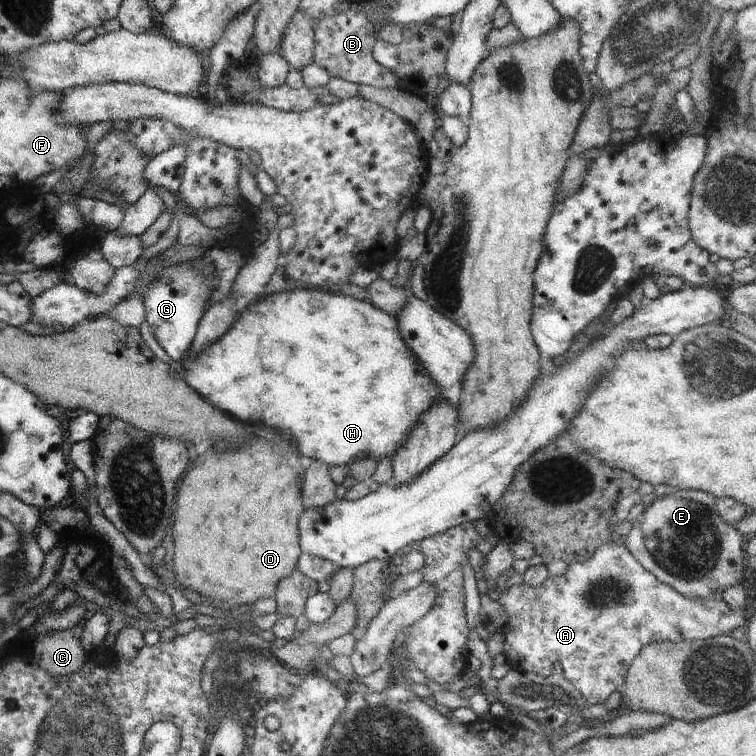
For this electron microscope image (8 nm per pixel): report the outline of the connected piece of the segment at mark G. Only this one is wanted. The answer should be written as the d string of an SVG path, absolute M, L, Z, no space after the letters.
M203 255L191 261L192 264L186 264L182 268L167 267L166 272L152 282L143 298L145 320L152 328L158 344L172 360L179 362L182 362L189 352L200 320L208 310L206 306L210 304L209 301L219 284L216 265L210 257Z

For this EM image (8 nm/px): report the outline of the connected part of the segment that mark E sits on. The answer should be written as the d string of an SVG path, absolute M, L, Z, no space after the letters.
M676 489L672 494L657 497L651 506L645 508L624 541L628 552L652 576L690 600L712 599L717 592L723 593L728 587L740 585L744 567L747 566L745 545L745 536L719 515L717 498L710 493L692 489Z

